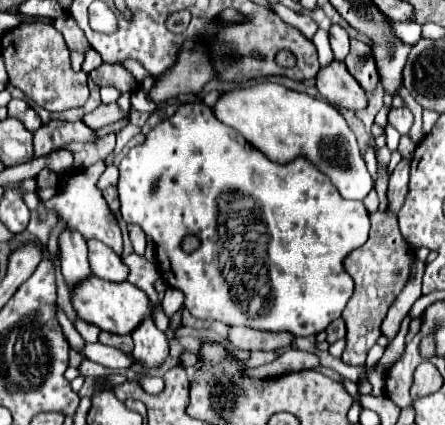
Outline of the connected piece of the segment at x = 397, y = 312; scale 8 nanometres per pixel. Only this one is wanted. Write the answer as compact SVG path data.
M417 258L417 262L413 264L413 278L409 280L409 286L405 286L405 290L395 298L393 306L389 308L389 314L385 318L385 324L383 324L383 334L387 338L393 338L403 322L403 318L407 316L411 304L419 298L421 294L421 270L423 270L423 262Z

